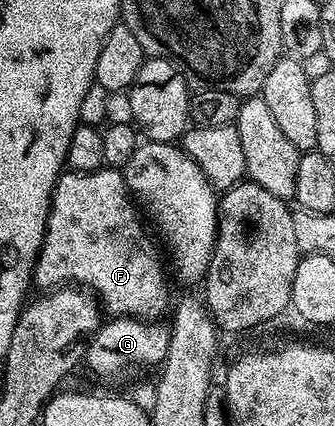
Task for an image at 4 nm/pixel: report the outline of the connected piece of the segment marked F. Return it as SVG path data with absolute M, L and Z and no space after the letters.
M104 168L102 170L94 170L93 172L77 172L68 169L60 174L55 191L51 197L51 211L49 212L49 220L45 228L45 240L41 244L41 252L35 261L35 272L33 282L36 287L40 286L40 291L47 292L52 288L62 287L64 284L78 284L80 287L86 288L90 293L94 294L96 299L101 303L104 311L108 310L111 316L126 316L129 318L141 318L144 320L159 320L168 313L169 302L167 306L167 278L163 275L163 266L165 270L165 262L155 255L155 246L147 239L147 234L143 231L144 219L139 219L140 211L137 209L136 203L133 201L133 195L127 189L127 181L123 179L123 171L119 168Z

